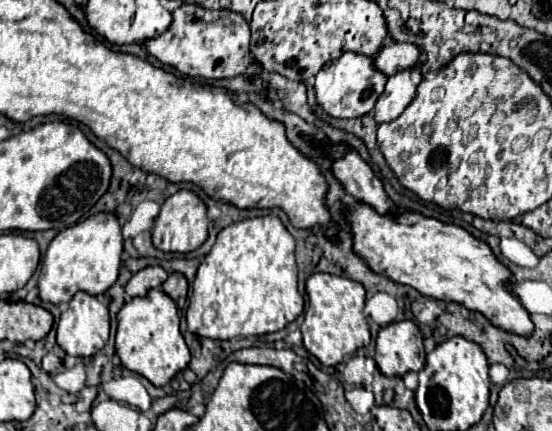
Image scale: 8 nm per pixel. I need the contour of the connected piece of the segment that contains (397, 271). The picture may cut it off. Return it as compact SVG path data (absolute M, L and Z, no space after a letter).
M362 204L346 210L346 218L354 232L354 252L364 258L376 274L412 286L428 298L456 302L468 310L476 310L504 332L526 338L532 336L534 324L530 314L512 294L512 272L494 256L486 242L474 238L464 228L442 224L416 212L386 218Z

